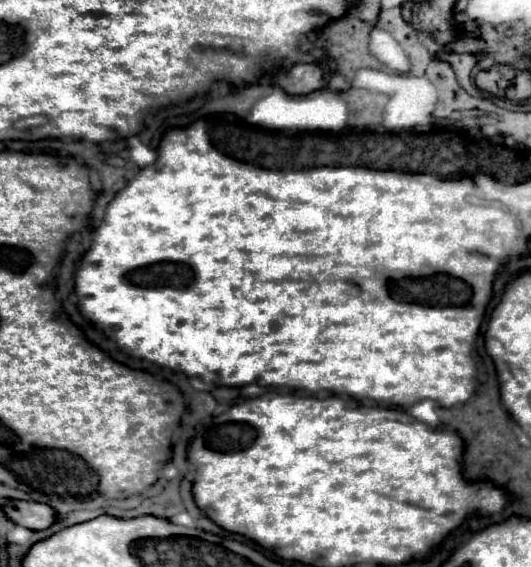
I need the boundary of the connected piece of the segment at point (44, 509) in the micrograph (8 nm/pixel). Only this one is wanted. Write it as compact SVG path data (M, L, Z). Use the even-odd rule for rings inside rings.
M9 501L3 509L11 521L15 521L21 527L33 529L33 531L49 529L57 521L57 511L47 503Z

